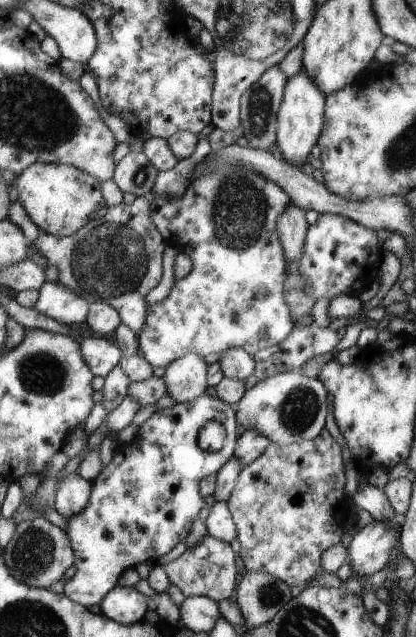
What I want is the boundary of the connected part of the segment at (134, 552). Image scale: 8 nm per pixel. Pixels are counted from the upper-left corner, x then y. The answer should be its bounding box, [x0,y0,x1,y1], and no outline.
[63,390,236,607]

